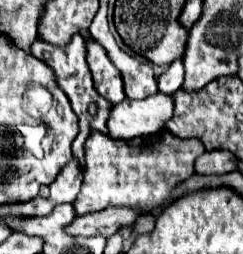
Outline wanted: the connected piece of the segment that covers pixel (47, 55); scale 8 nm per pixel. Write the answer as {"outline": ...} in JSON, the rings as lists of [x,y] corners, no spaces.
{"outline":[[[75,34],[75,36],[71,36],[71,40],[69,40],[65,46],[55,46],[55,44],[49,44],[49,42],[45,42],[43,38],[37,36],[37,38],[33,40],[29,52],[31,52],[35,58],[43,60],[47,66],[51,66],[51,68],[55,70],[59,88],[63,88],[63,92],[65,92],[65,94],[69,96],[69,100],[71,100],[73,112],[77,114],[77,118],[79,118],[79,128],[81,128],[79,134],[77,134],[77,138],[73,140],[73,156],[79,158],[79,162],[81,162],[81,166],[83,166],[83,142],[85,142],[87,134],[91,134],[91,132],[95,132],[95,130],[107,134],[105,122],[107,122],[109,112],[111,112],[111,104],[109,104],[105,98],[101,98],[101,96],[95,92],[95,88],[93,88],[91,70],[89,70],[89,66],[87,66],[87,46],[85,46],[85,40],[83,40],[79,34]]]}

